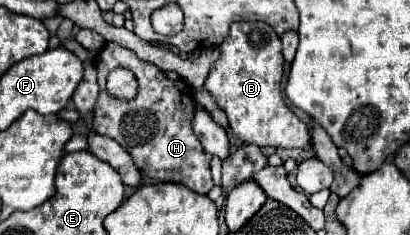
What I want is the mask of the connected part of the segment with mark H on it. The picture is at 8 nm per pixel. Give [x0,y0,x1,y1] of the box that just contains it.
[92,43,214,193]

